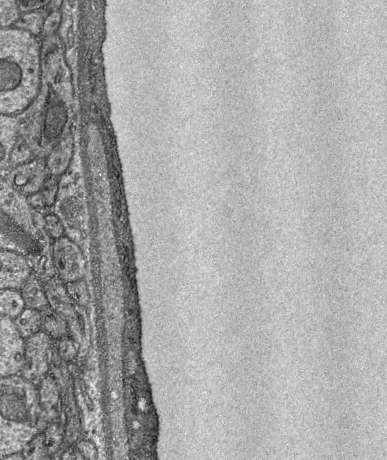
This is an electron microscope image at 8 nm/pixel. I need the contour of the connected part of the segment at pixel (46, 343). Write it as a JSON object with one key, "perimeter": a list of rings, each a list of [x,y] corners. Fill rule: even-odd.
{"perimeter":[[[43,329],[25,340],[25,362],[20,374],[36,387],[49,374],[50,351],[55,342]]]}

